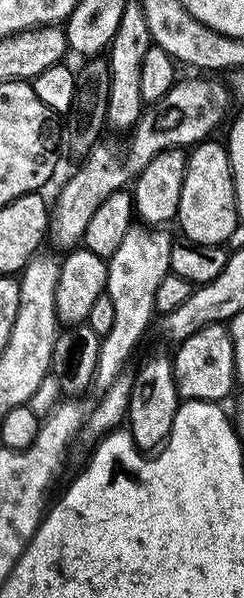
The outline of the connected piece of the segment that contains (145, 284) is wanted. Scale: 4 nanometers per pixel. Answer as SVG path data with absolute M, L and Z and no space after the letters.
M143 224L133 225L132 230L126 236L126 240L122 240L122 248L118 248L118 252L114 252L114 256L109 261L108 295L114 300L115 319L114 328L110 328L110 332L103 335L101 341L94 383L97 391L109 390L121 378L132 353L139 348L140 341L147 336L148 329L152 326L152 318L157 317L156 297L158 296L158 288L162 284L162 280L166 280L166 276L172 273L171 250L174 245L174 238L171 238L167 234L168 232L164 228L149 228Z

